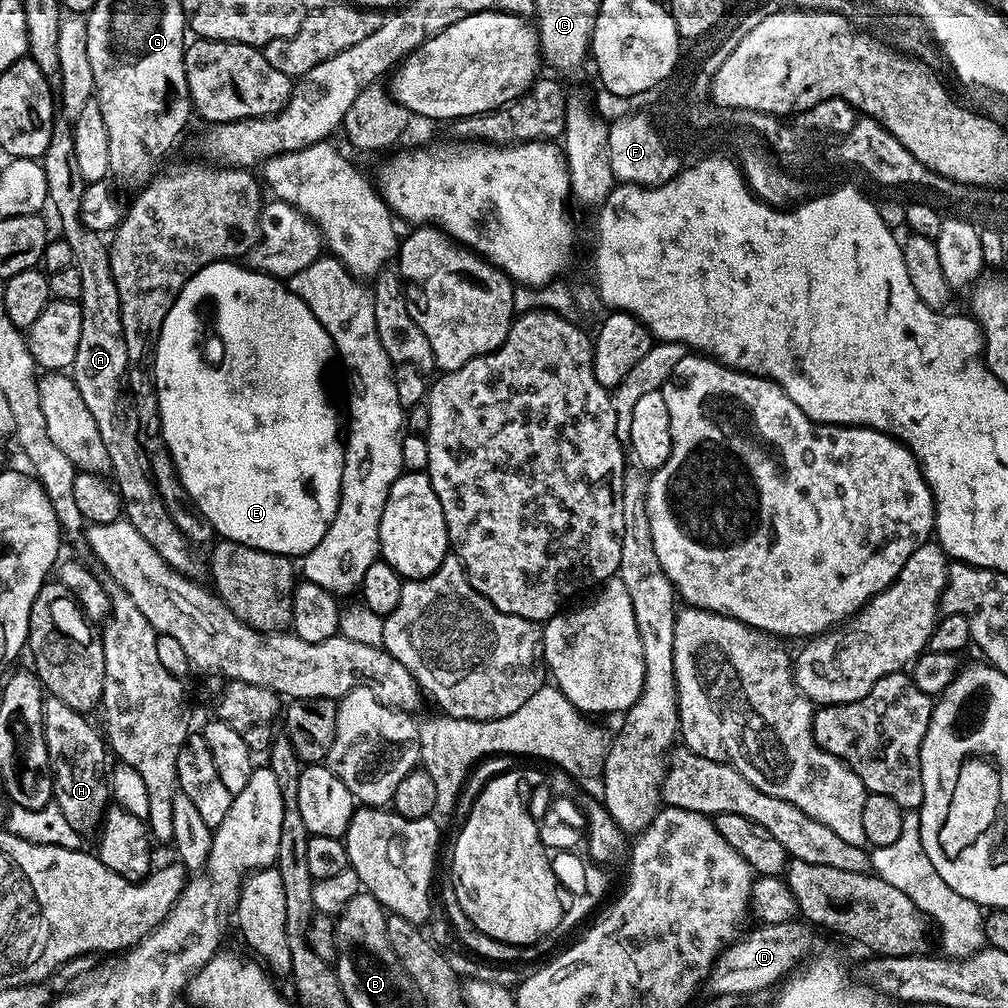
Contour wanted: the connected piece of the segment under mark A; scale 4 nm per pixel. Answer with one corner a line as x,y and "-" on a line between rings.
60,118
52,125
50,142
42,157
46,174
48,201
60,219
62,238
73,251
72,263
82,278
82,294
78,301
82,310
82,334
78,338
78,354
70,369
72,381
86,402
86,410
98,425
98,432
106,442
110,453
112,470
110,479
120,494
123,519
127,520
150,546
178,574
187,580
204,582
210,576
210,564
199,547
193,544
174,526
174,518
166,510
152,478
152,463
144,449
140,413
135,407
128,408
128,396
124,393
124,375
130,372
124,335
122,334
122,310
118,302
118,286
114,286
114,274
110,270
109,245
99,232
90,230
82,222
82,194
86,181
78,170
78,154
74,154
74,134
67,119

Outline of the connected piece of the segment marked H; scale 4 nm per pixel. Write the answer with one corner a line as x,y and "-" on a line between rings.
45,695
42,706
42,730
46,754
48,755
48,771
52,777
52,794
54,803
62,810
66,822
78,833
95,833
99,829
106,809
110,804
109,777
104,774
104,752
106,756
106,740
94,725
88,721
89,717
78,710
70,710
66,702
58,698

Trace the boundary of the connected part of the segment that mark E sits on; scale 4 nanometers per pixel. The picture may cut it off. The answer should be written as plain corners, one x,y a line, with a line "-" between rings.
220,260
211,268
204,268
199,276
187,284
183,292
178,294
176,307
170,310
166,322
160,331
160,341
156,343
154,364
156,360
156,408
160,412
160,431
164,445
172,455
174,466
180,475
182,486
186,486
188,497
196,505
197,512
210,522
213,533
217,537
233,540
258,550
273,552
289,558
303,558
308,551
322,538
326,538
328,525
336,517
338,503
338,485
342,482
344,471
345,441
336,441
336,429
341,429
342,416
336,413
331,404
332,396
323,384
324,372
320,369
320,351
329,347
327,332
323,331
318,318
312,316
312,311
304,307
301,300
296,299
296,293
282,290
279,283
265,272
255,273
243,263
230,260

